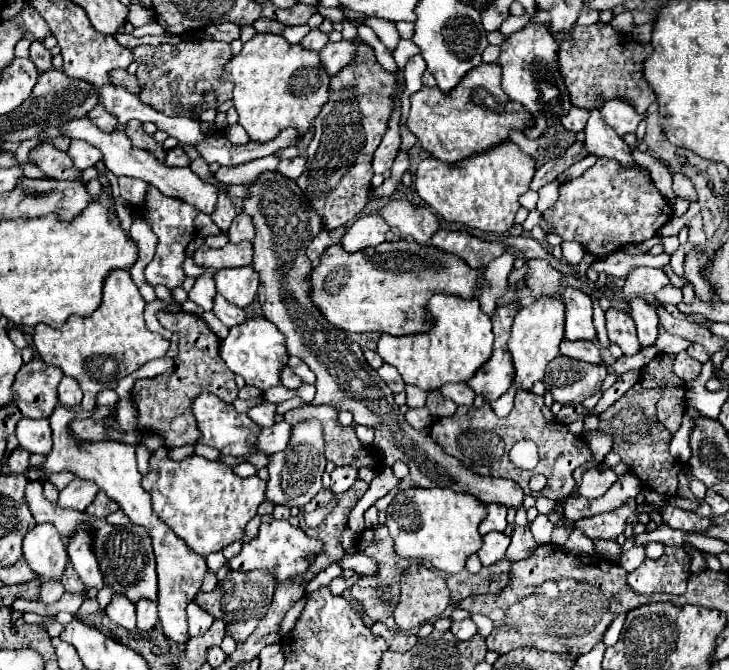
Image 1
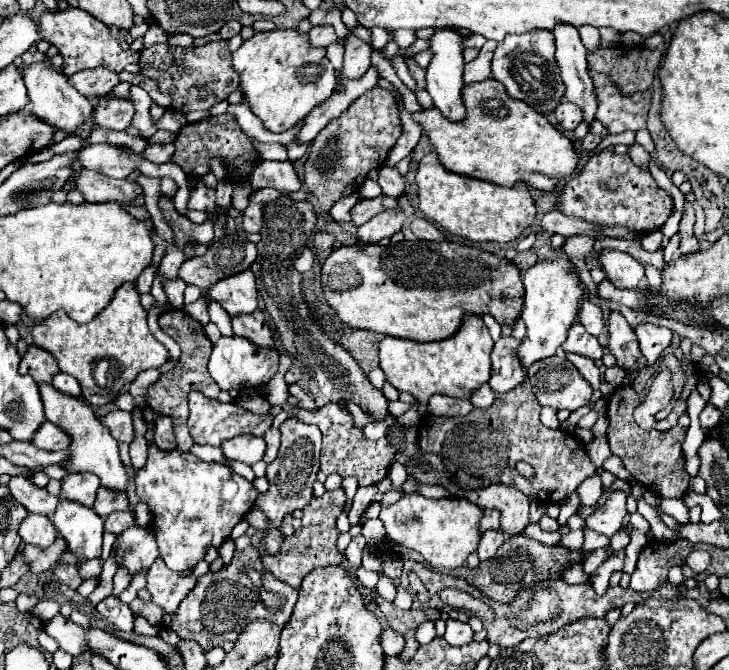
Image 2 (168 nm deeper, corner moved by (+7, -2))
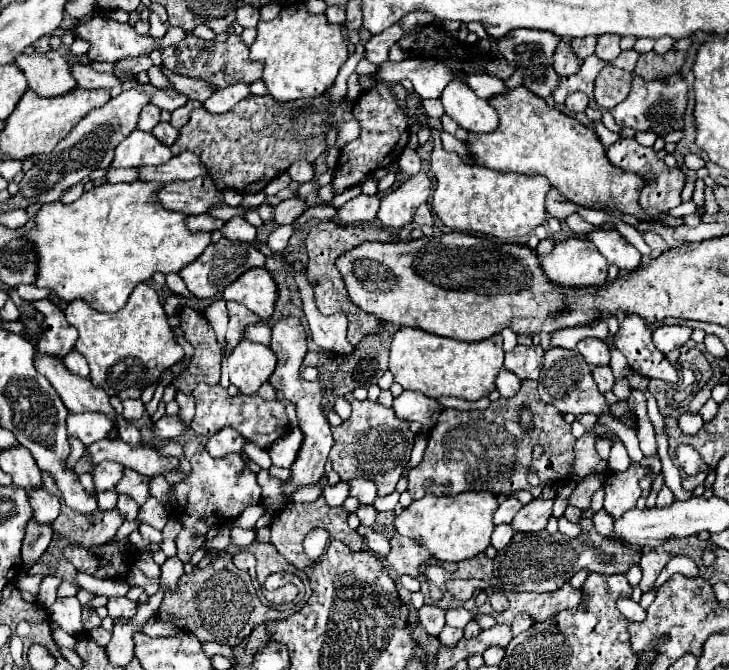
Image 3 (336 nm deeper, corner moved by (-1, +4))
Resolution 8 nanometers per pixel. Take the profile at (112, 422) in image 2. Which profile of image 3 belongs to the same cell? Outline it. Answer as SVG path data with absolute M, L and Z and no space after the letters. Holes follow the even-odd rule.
M174 414L174 416L164 416L164 418L160 418L156 424L152 424L152 432L154 432L156 436L160 436L160 438L166 438L166 440L184 434L184 430L186 430L186 428L184 428L184 424L182 424L182 420L180 420L178 414Z

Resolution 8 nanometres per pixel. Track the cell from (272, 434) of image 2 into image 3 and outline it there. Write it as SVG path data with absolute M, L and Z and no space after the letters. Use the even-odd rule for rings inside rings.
M290 428L290 432L280 440L276 440L274 446L268 450L272 464L280 468L290 468L290 464L294 464L294 458L298 456L300 444L302 444L302 430Z

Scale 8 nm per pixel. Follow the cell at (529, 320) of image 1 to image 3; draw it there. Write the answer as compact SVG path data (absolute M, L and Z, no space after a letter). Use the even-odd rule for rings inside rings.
M568 238L558 242L554 250L542 258L544 274L562 286L604 284L608 266L608 260L588 238Z

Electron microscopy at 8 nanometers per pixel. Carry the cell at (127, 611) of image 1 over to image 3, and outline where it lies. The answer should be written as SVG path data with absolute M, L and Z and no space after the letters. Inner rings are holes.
M108 598L106 608L108 608L108 616L116 620L116 618L132 618L136 614L138 604L128 598Z

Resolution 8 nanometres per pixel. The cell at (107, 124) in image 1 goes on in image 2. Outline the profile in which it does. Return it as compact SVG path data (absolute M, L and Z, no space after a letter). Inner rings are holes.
M100 98L94 106L96 124L108 130L126 130L134 116L134 108L128 100L116 98Z

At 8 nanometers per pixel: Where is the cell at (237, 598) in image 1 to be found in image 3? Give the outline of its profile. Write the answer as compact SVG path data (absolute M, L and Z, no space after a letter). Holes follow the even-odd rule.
M228 552L214 558L204 568L194 566L190 574L182 574L176 592L164 592L164 600L158 608L160 620L168 620L178 628L196 634L200 642L218 642L230 648L242 644L258 624L284 616L288 614L260 602L250 574L236 568L232 562L232 554Z

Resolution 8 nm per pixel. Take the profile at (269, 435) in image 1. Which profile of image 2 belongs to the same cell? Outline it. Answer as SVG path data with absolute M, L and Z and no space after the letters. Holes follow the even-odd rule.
M244 436L244 438L232 438L228 442L222 442L222 452L226 458L230 460L240 460L246 464L254 464L258 460L262 460L266 450L266 442L264 438L256 438L256 436Z

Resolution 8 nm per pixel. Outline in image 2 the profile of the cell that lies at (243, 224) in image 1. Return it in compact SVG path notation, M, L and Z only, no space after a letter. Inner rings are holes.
M248 204L248 208L242 212L242 230L246 234L254 234L262 226L262 204Z

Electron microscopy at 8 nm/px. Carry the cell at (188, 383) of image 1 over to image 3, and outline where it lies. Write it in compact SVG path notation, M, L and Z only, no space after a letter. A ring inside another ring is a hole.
M182 308L182 328L186 332L186 340L194 346L194 358L190 366L172 382L180 392L190 394L196 384L216 384L220 380L222 368L222 346L216 340L216 332L208 324L202 312L192 308Z

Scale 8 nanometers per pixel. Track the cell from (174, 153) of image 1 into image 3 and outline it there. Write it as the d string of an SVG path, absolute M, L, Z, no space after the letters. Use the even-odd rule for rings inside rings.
M160 122L160 124L152 130L152 134L154 134L160 142L164 142L166 146L172 146L174 140L176 140L176 136L178 136L178 130L176 130L170 122Z

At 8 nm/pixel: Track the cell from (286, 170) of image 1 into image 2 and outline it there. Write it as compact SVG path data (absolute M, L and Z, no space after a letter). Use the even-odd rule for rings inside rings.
M260 160L248 178L250 186L254 190L258 188L276 188L280 192L296 192L296 188L302 188L302 182L292 166L290 160L286 162L270 162L270 160Z

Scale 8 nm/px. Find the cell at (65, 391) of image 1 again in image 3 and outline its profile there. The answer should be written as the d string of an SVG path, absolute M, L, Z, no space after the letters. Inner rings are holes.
M70 350L64 356L64 364L66 364L66 368L70 372L74 372L78 376L88 376L88 362L86 362L86 358L78 350Z

